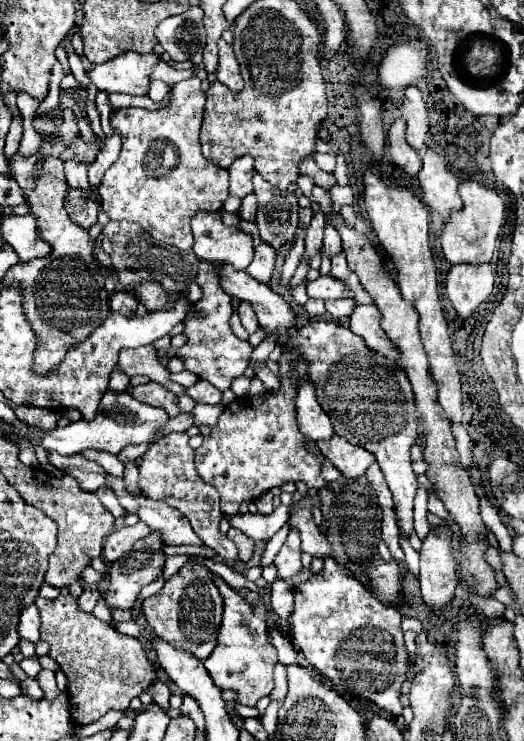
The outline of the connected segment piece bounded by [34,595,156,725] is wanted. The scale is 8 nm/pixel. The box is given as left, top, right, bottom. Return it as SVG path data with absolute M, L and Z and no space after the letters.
M60 595L56 599L36 597L40 611L40 639L50 643L50 657L60 665L68 679L70 717L74 725L98 721L110 709L128 709L130 701L144 693L156 681L156 669L148 661L142 643L118 633L112 625L96 619L92 613L78 609L76 597Z

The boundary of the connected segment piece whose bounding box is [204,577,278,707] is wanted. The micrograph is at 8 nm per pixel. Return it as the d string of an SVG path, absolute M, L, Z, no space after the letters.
M214 577L214 583L222 595L224 601L224 613L222 613L222 625L218 631L218 645L214 647L214 653L204 661L210 677L220 689L234 689L238 693L238 703L254 707L260 697L270 695L274 689L272 671L276 665L276 649L268 641L268 625L262 621L252 605L246 603L238 591L234 591L224 579Z

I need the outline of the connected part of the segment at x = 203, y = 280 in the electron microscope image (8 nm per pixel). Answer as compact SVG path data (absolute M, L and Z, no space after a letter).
M200 261L200 271L196 277L196 283L200 285L204 295L196 303L196 309L200 309L204 315L186 319L184 335L188 337L188 343L178 349L178 357L184 361L188 371L196 373L200 379L210 381L216 389L224 391L224 389L230 389L230 383L234 377L244 375L246 367L250 365L252 345L248 341L240 341L228 325L228 321L232 317L232 307L230 307L232 297L228 297L220 289L218 275L220 275L220 269L216 269L214 265L210 265L206 261Z

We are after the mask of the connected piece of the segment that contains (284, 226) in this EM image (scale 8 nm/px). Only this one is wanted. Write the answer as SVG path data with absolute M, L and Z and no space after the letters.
M254 173L254 195L258 197L258 215L256 225L260 231L260 239L272 245L276 251L288 243L294 241L296 229L298 229L298 199L294 193L282 193L278 189L272 189L270 183L266 183L258 173Z

